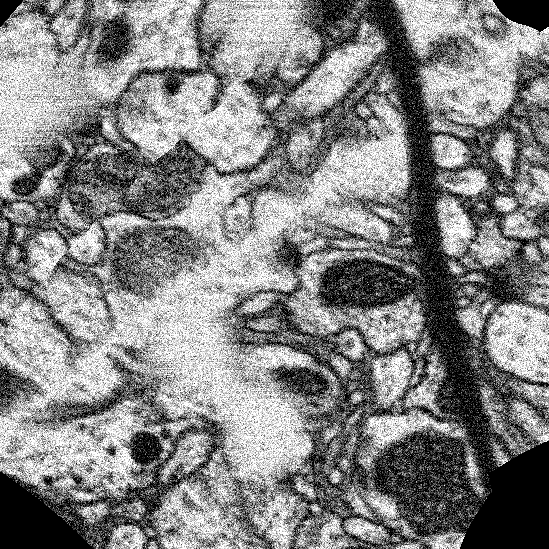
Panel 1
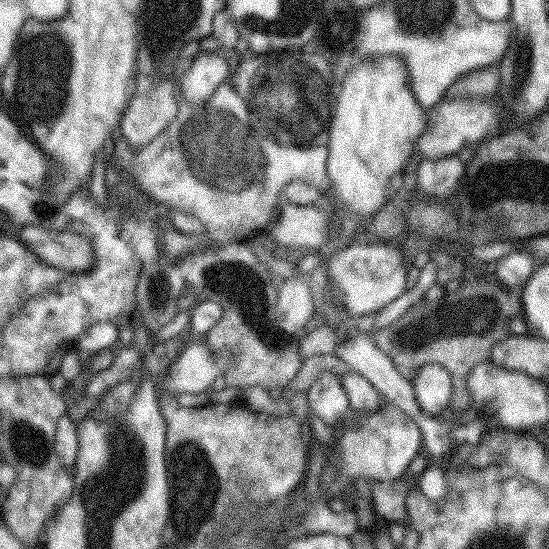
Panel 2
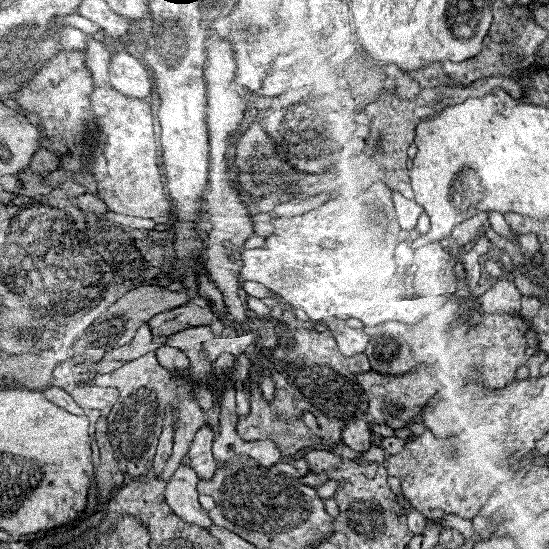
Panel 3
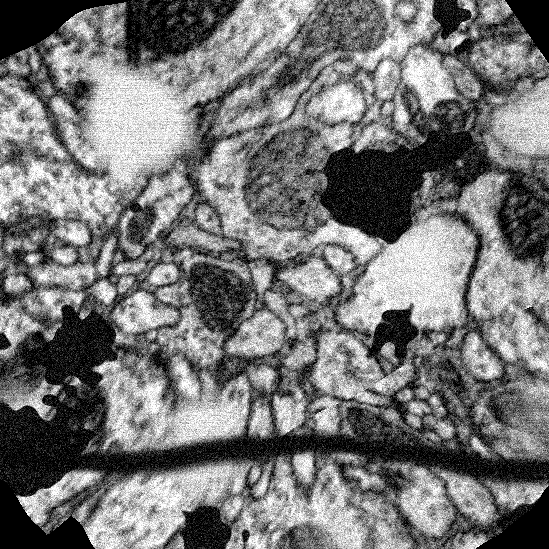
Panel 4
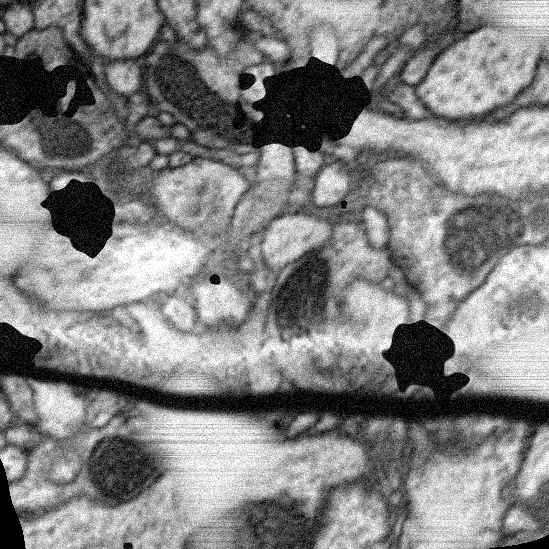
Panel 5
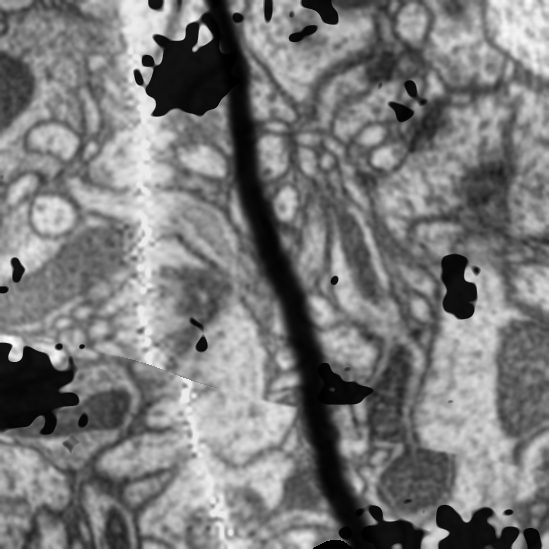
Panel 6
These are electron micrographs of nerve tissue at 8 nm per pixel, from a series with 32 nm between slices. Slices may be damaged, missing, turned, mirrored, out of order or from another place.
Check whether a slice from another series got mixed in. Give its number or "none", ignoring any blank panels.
3

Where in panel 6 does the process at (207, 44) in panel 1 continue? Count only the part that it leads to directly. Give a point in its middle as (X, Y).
(136, 493)

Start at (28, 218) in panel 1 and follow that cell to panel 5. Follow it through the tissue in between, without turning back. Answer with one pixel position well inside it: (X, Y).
(101, 411)

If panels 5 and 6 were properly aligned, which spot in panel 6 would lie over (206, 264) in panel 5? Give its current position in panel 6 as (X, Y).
(253, 312)

